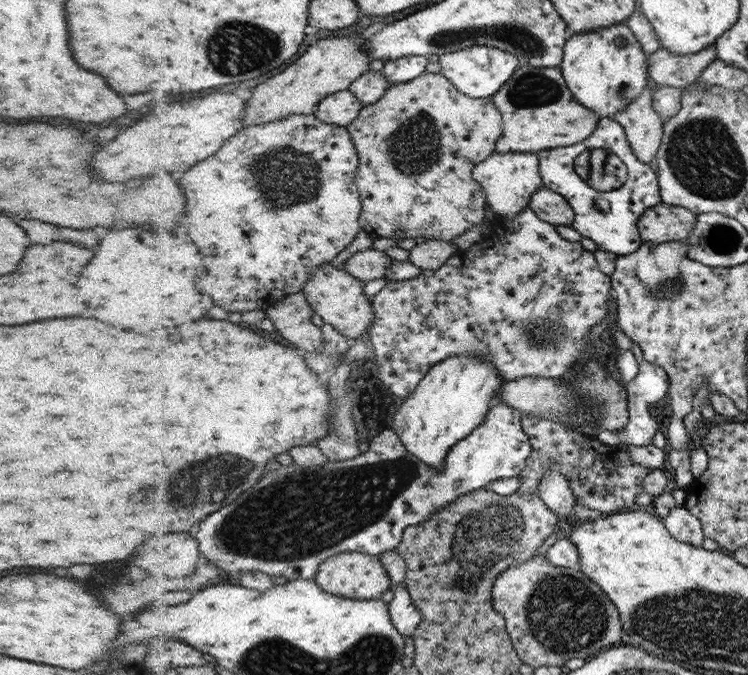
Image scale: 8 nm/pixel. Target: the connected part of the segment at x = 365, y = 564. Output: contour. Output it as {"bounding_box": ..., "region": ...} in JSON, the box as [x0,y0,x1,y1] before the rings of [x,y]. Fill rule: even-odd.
{"bounding_box":[316,551,392,599],"region":[[[346,551],[330,557],[316,576],[316,581],[332,594],[352,599],[380,599],[392,589],[392,577],[382,558],[364,551]]]}

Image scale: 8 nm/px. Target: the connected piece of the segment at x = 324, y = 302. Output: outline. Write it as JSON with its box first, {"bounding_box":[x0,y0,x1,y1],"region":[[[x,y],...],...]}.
{"bounding_box":[306,263,376,341],"region":[[[326,263],[314,272],[313,278],[306,286],[306,295],[314,305],[316,312],[332,326],[344,332],[352,341],[360,340],[370,333],[376,322],[374,301],[366,294],[365,282],[349,274],[345,268]]]}

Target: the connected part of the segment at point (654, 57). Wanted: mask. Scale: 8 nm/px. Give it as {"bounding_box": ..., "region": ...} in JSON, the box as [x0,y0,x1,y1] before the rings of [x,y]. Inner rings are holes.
{"bounding_box":[647,44,716,89],"region":[[[712,44],[696,54],[672,54],[660,48],[647,55],[648,76],[656,87],[684,89],[696,83],[704,69],[716,59],[716,46]]]}

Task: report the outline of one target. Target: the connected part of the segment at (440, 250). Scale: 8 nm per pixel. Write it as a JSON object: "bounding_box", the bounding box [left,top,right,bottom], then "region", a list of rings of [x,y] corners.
{"bounding_box":[408,240,459,271],"region":[[[419,240],[410,250],[408,261],[418,268],[434,271],[439,268],[455,253],[459,253],[456,244],[440,240]]]}

